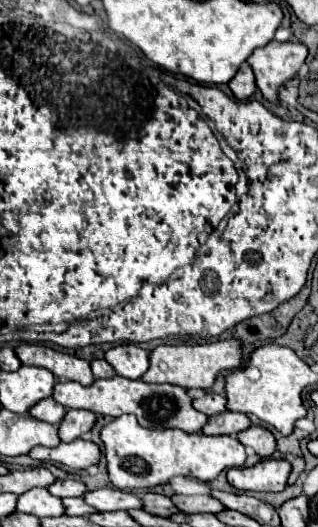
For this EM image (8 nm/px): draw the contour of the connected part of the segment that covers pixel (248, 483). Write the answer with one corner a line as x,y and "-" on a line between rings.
266,459
254,467
238,467
228,471
228,483
240,491
276,493
286,487
290,463
286,459

